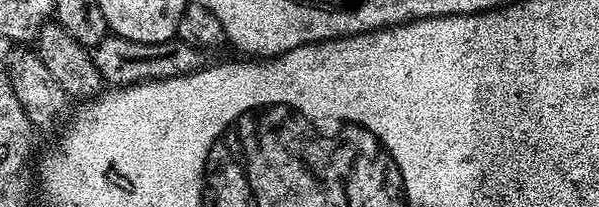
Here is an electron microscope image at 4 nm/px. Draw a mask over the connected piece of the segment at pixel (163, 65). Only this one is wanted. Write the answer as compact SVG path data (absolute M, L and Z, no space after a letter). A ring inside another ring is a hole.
M108 35L93 47L97 71L111 87L142 85L144 81L164 81L195 73L201 67L200 50L189 47L177 39L165 43L137 43L124 37Z

